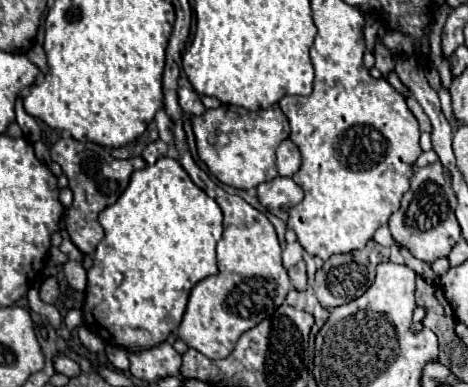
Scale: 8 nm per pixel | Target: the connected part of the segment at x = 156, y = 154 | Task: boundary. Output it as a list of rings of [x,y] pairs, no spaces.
[[[156,140],[156,142],[152,142],[152,144],[148,144],[148,146],[144,148],[142,158],[146,160],[146,164],[154,164],[158,158],[166,156],[166,150],[168,150],[168,146],[166,146],[162,140]]]

